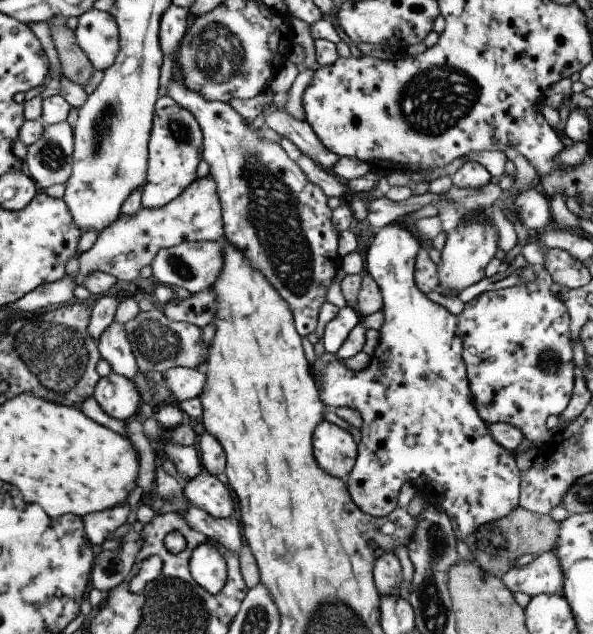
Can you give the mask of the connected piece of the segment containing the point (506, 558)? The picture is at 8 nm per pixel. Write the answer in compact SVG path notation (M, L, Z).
M519 506L507 517L477 527L464 542L483 571L503 579L514 567L517 557L527 553L541 555L551 549L557 549L557 539L559 539L559 521L555 521L549 514L538 514Z

